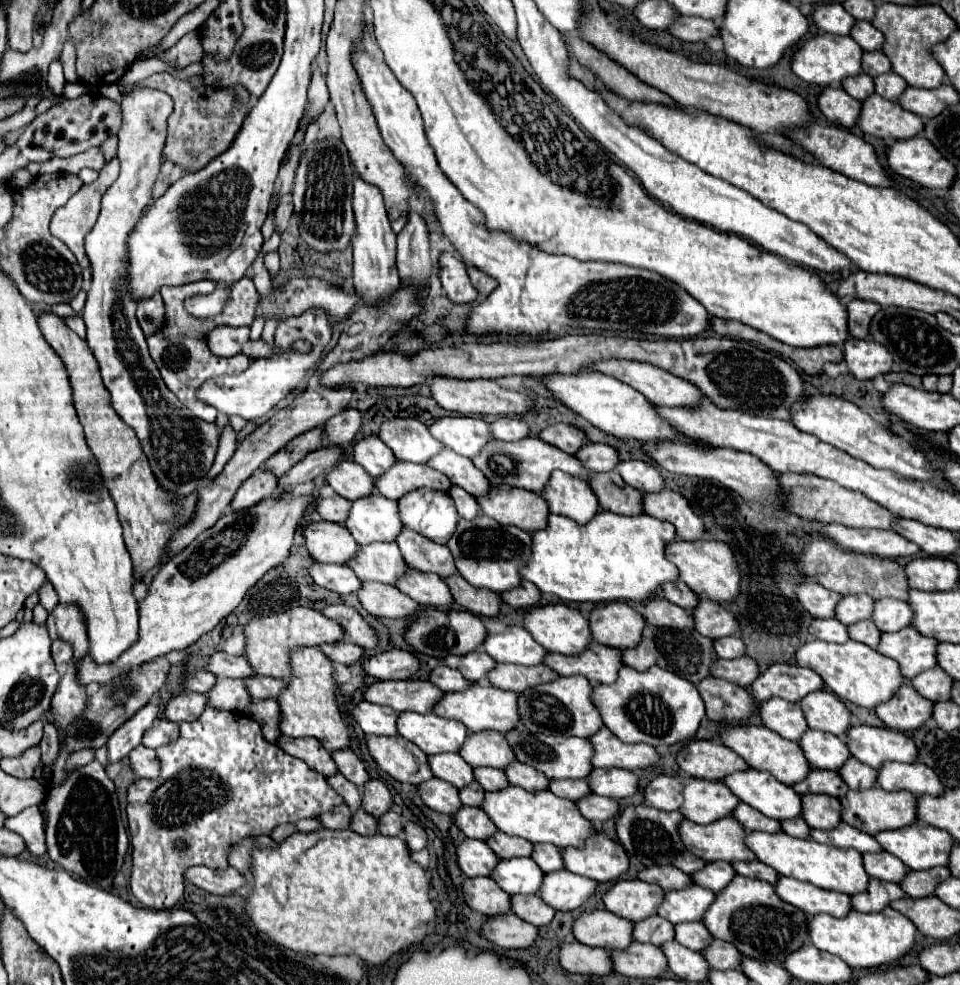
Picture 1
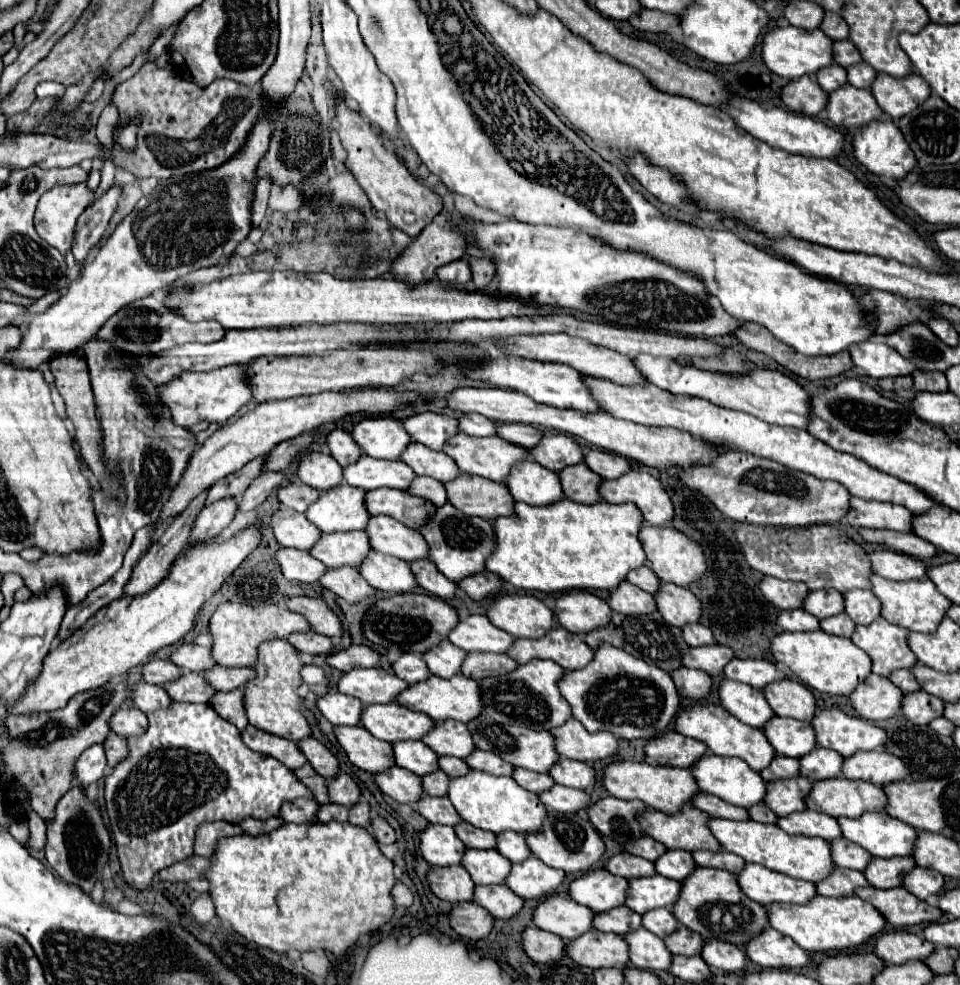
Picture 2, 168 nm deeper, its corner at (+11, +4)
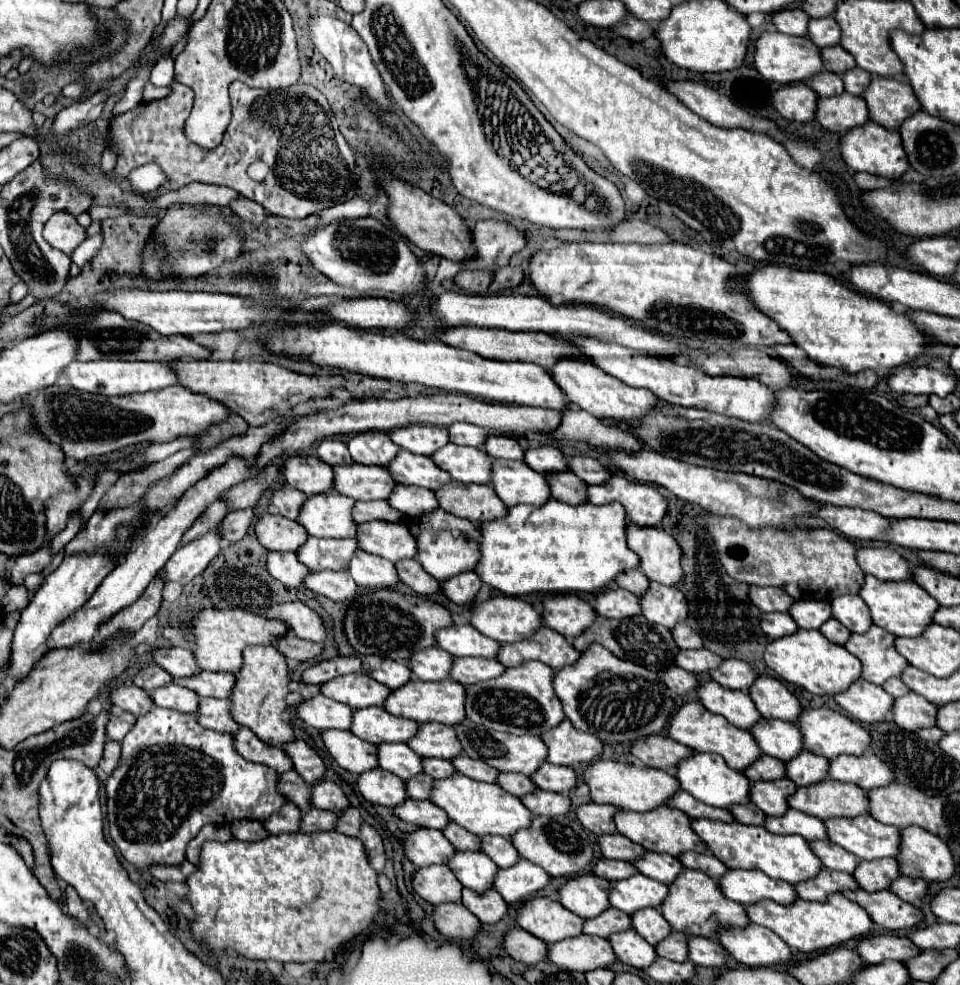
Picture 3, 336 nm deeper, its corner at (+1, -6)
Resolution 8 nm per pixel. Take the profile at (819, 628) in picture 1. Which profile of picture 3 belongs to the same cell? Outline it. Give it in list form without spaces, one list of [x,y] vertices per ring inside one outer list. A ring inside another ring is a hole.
[[[784,612],[762,614],[762,618],[760,618],[760,628],[762,628],[762,632],[764,632],[770,640],[788,636],[788,634],[792,634],[792,632],[798,630],[796,622],[794,622],[788,614],[784,614]]]

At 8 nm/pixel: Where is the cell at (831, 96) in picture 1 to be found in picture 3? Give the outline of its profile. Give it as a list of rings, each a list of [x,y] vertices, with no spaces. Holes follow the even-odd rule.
[[[804,82],[786,84],[772,94],[772,104],[778,110],[778,114],[786,120],[796,122],[810,122],[814,118],[816,100],[816,92]]]

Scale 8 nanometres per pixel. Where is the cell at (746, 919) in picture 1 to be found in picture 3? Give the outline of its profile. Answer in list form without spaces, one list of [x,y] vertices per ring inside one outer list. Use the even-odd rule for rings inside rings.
[[[688,868],[680,876],[676,876],[674,884],[668,886],[668,896],[664,898],[664,904],[660,904],[660,914],[674,930],[692,936],[706,936],[712,940],[716,940],[718,926],[744,926],[750,922],[744,912],[744,906],[728,900],[720,892],[718,882],[714,878],[710,878],[704,872],[696,872]]]

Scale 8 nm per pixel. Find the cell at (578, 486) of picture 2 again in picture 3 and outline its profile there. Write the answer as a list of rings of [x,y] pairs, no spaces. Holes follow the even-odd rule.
[[[570,470],[558,472],[558,474],[548,474],[546,482],[550,486],[550,496],[560,500],[560,502],[566,502],[572,506],[588,502],[586,500],[586,488],[588,486]]]

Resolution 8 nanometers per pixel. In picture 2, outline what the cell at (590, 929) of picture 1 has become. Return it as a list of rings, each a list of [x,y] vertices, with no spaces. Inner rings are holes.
[[[554,894],[536,908],[534,924],[564,940],[572,940],[594,928],[594,912],[574,900]]]

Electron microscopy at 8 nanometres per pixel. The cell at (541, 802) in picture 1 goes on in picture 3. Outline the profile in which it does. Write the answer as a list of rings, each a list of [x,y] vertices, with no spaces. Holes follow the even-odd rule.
[[[454,772],[452,776],[448,776],[444,780],[434,780],[434,786],[430,792],[430,802],[436,804],[438,808],[442,808],[452,822],[456,822],[458,826],[466,828],[468,832],[472,832],[476,836],[498,834],[498,836],[508,838],[516,830],[528,828],[530,820],[532,820],[532,814],[524,808],[524,804],[516,796],[504,792],[496,784],[476,782],[468,776],[462,776],[460,772]]]

